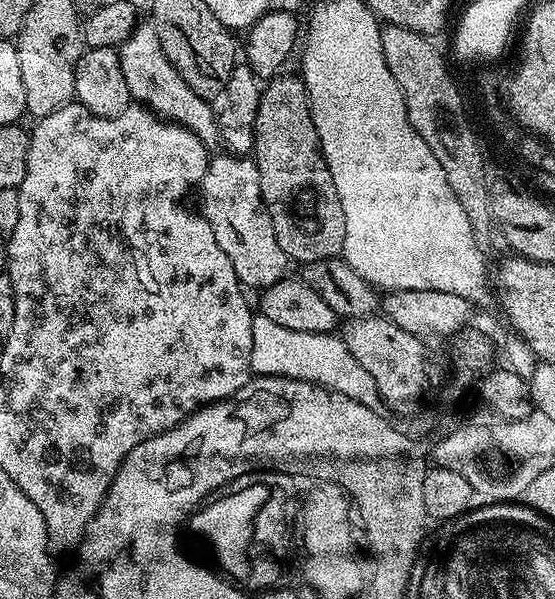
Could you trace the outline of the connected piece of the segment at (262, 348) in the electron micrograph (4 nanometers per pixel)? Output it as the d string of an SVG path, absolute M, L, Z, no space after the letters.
M256 314L252 321L251 365L254 374L283 375L291 379L307 380L351 397L376 412L380 412L385 405L375 377L371 376L334 332L286 329L266 315Z

